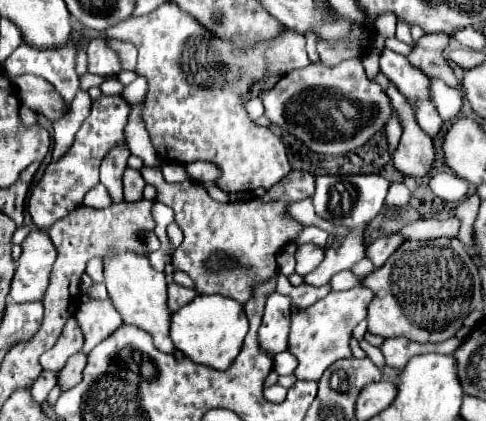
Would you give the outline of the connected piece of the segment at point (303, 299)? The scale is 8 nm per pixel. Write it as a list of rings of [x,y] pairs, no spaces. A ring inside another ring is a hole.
[[[278,273],[278,287],[276,287],[276,293],[282,293],[286,297],[292,299],[292,309],[306,309],[310,307],[314,301],[322,299],[324,297],[324,291],[330,291],[330,285],[324,285],[324,287],[310,287],[306,283],[294,287],[290,285],[290,281]]]

